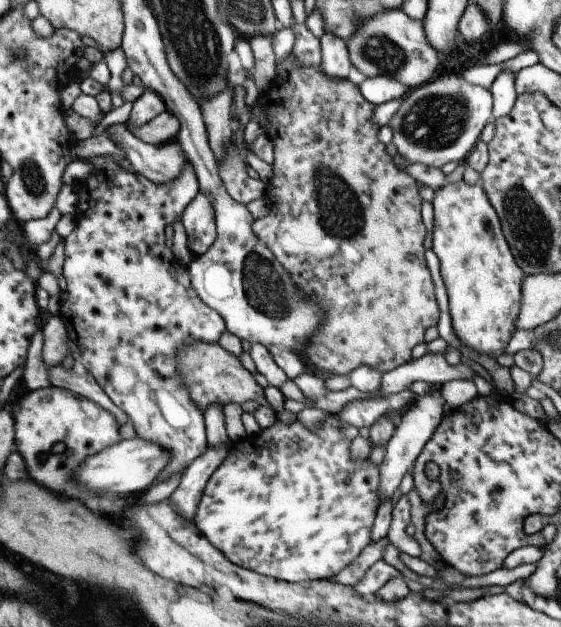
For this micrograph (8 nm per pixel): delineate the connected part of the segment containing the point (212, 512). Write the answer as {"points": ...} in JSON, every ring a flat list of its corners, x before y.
{"points":[[410,390,397,394,353,400,337,414,323,418,317,430,299,426,295,419,289,424,275,421,257,434,245,434,229,444,228,454,207,480,203,494,193,516,199,533,221,552,229,562,289,583,331,578,339,570,353,562,359,552,369,544,369,530,378,508,377,476,375,464,349,458,349,442,341,436,340,426,371,426,383,412,393,410,402,413,415,402,416,395]]}

